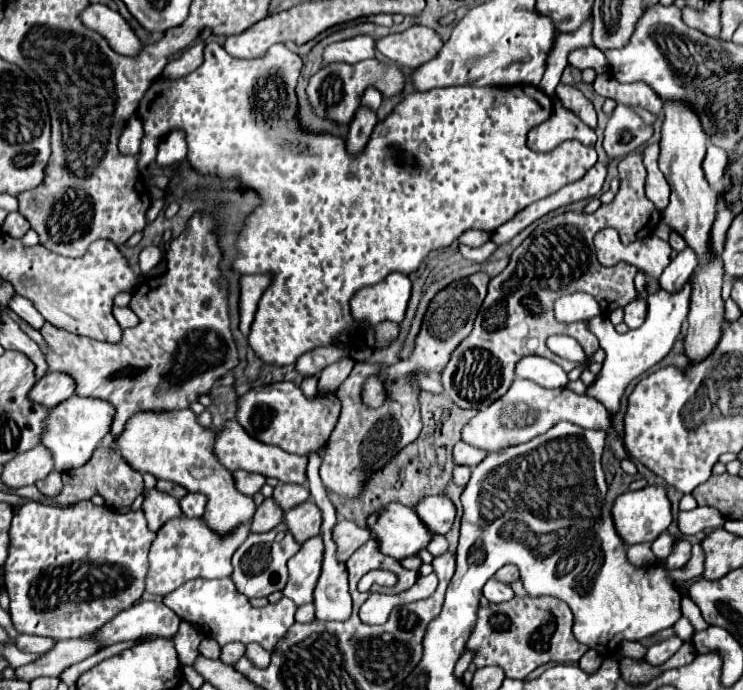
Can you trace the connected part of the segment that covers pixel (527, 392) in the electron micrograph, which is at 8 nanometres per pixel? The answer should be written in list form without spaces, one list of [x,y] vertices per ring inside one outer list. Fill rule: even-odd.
[[[514,379],[512,387],[504,397],[500,397],[496,403],[490,407],[482,409],[462,431],[462,439],[474,447],[480,447],[484,451],[498,451],[510,445],[526,443],[542,433],[546,433],[550,427],[554,427],[558,421],[572,421],[580,427],[588,429],[608,429],[608,439],[606,445],[616,453],[618,459],[626,459],[628,455],[624,453],[624,447],[612,427],[610,415],[606,407],[600,407],[600,403],[588,395],[576,395],[570,389],[544,389],[532,381],[524,379]],[[518,433],[522,437],[518,437]]]

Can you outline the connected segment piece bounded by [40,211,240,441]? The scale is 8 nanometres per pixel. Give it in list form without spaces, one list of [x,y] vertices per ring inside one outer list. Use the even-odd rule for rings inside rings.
[[[194,213],[188,221],[186,231],[170,243],[170,251],[166,251],[168,267],[160,279],[150,279],[142,283],[134,295],[130,309],[140,317],[140,325],[132,329],[124,329],[124,337],[120,343],[102,343],[92,341],[88,337],[80,337],[68,333],[64,329],[56,329],[46,323],[40,333],[50,343],[48,351],[48,367],[50,371],[62,371],[74,377],[76,395],[82,397],[98,397],[114,403],[116,417],[112,423],[110,435],[114,441],[122,435],[126,421],[140,411],[180,411],[190,409],[200,395],[208,395],[212,387],[238,363],[238,347],[230,329],[230,313],[228,313],[228,281],[222,277],[218,263],[222,259],[222,251],[218,247],[214,213]]]

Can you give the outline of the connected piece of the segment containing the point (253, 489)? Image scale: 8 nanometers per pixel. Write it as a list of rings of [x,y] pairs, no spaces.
[[[236,471],[234,473],[234,479],[236,479],[236,487],[240,493],[244,495],[254,495],[262,489],[262,485],[266,483],[266,477],[264,475],[258,475],[258,473],[248,473],[248,471]]]

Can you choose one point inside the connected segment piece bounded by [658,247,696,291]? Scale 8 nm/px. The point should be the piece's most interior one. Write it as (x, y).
(675, 276)

